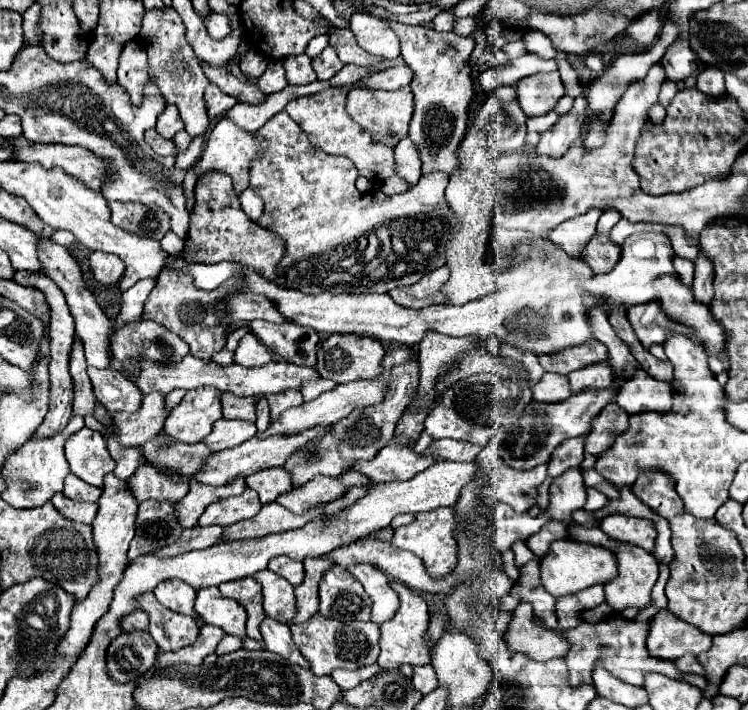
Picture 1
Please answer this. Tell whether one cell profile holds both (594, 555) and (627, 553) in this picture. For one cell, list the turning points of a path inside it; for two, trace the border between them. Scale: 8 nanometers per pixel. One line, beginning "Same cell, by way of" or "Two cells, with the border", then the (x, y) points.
Two cells, with the border (568, 537), (579, 542), (604, 546), (609, 548), (609, 550), (613, 550), (617, 555), (618, 576), (612, 582), (604, 585)

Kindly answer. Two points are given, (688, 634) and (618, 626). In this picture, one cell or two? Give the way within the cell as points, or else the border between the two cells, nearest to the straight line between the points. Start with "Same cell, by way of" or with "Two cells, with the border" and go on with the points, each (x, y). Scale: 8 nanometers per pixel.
Two cells, with the border (650, 620), (650, 628), (647, 630), (646, 635), (646, 645), (649, 654), (652, 654), (655, 658), (658, 659), (674, 661)

